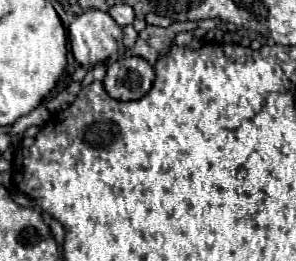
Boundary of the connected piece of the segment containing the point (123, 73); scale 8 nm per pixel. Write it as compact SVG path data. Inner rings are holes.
M128 56L108 66L104 76L106 92L116 100L140 100L154 82L154 70L144 58Z

